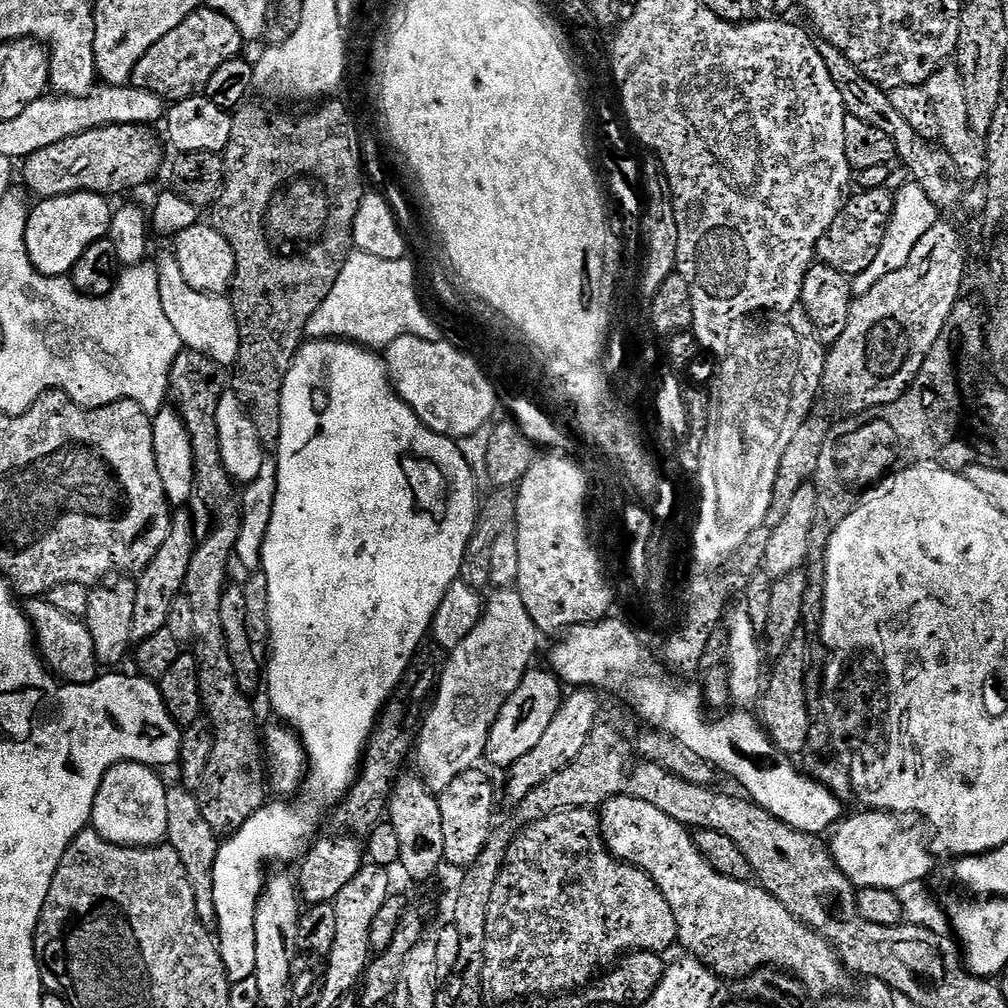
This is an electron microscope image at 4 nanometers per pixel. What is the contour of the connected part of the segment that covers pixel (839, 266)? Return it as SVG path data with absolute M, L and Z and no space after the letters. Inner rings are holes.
M887 187L857 191L857 196L853 195L845 203L830 230L826 230L826 234L822 234L816 243L816 260L826 266L834 266L834 270L849 278L862 274L862 270L866 270L866 266L878 258L878 250L888 233L888 223L892 220L890 206L896 205L893 193L888 191Z

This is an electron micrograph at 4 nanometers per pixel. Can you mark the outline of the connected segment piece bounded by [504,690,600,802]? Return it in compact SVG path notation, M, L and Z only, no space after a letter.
M572 690L563 697L559 710L554 714L554 720L550 722L546 734L539 739L536 747L506 769L508 781L504 788L512 802L526 798L526 794L530 794L534 786L546 782L550 774L562 770L562 766L569 764L578 754L578 750L586 746L586 738L590 738L592 729L598 723L596 715L600 712L600 700L596 696L599 695L592 690Z

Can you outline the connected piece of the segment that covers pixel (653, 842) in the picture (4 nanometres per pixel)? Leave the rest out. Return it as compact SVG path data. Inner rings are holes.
M621 794L612 797L612 799L604 803L599 809L598 815L600 817L600 834L604 838L604 844L608 847L608 851L611 852L617 860L625 864L632 864L636 868L641 868L658 886L658 890L662 890L666 902L670 902L670 910L674 910L674 922L676 923L679 947L684 947L685 950L688 951L685 953L687 953L689 957L701 960L711 972L716 973L717 977L723 978L728 982L735 982L743 977L749 976L751 972L756 972L760 968L779 968L781 972L795 976L796 979L804 985L804 991L812 998L817 998L816 996L828 996L831 992L836 992L843 986L844 976L846 977L846 969L844 963L840 961L840 955L837 954L829 940L822 939L814 929L807 928L797 916L792 916L790 910L786 910L786 906L782 906L782 902L778 902L778 898L771 896L765 888L759 887L752 882L726 878L722 874L718 874L718 870L714 870L714 866L710 866L706 862L706 858L702 858L693 833L685 828L683 824L678 823L674 818L670 818L670 814L658 810L658 806L654 806L650 802L640 800L634 794Z

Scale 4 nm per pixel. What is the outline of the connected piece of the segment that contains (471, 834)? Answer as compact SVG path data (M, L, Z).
M481 767L471 768L458 774L446 790L438 794L438 804L442 817L442 840L444 861L447 865L465 868L477 860L494 828L492 812L494 810L494 790L489 776Z

